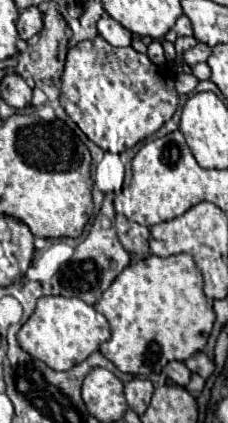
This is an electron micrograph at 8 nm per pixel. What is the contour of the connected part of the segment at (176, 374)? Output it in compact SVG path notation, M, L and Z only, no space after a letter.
M170 361L164 371L166 371L166 377L170 381L174 381L176 385L182 385L184 387L190 381L190 371L188 371L188 367L182 361Z

